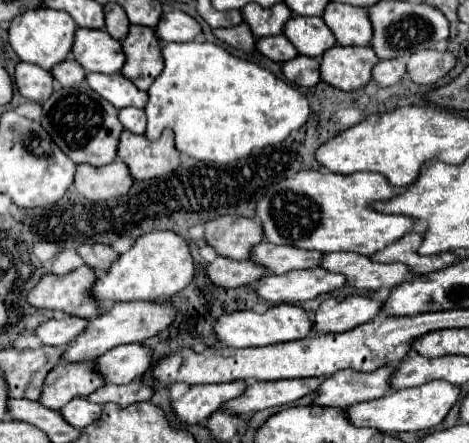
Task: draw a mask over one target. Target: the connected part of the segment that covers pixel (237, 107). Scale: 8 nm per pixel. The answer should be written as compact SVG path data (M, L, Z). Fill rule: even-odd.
M171 42L163 46L165 68L149 88L147 132L149 140L157 140L165 128L175 132L175 146L179 152L189 154L201 162L237 162L251 154L255 148L275 146L283 142L293 130L299 130L309 118L309 102L297 86L279 80L273 72L257 66L255 62L233 56L219 44L211 42Z

